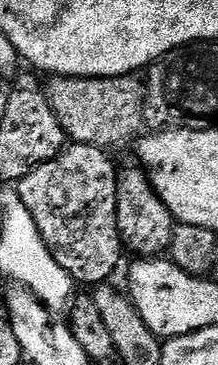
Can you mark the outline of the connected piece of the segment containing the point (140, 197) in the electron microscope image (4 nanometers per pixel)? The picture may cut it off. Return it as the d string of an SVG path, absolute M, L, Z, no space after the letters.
M140 166L122 167L117 173L117 225L126 253L134 252L137 258L161 258L168 253L175 221Z

